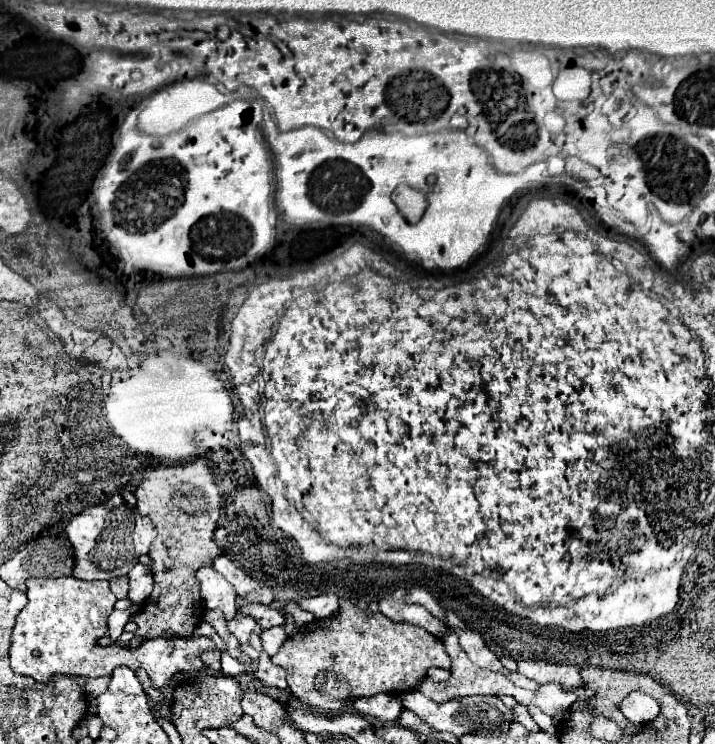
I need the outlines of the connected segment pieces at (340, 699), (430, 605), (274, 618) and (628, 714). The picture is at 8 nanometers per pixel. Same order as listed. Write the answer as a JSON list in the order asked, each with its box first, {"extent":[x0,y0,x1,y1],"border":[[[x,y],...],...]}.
[{"extent":[272,601,450,711],"border":[[[340,601],[340,613],[328,619],[318,619],[312,621],[304,627],[298,629],[296,635],[288,637],[280,651],[272,657],[272,663],[280,665],[286,669],[286,681],[290,693],[300,699],[302,703],[318,709],[336,709],[340,711],[342,707],[350,705],[350,699],[358,697],[370,697],[376,693],[394,693],[402,695],[408,689],[416,687],[424,677],[430,667],[442,667],[450,669],[450,657],[444,651],[442,639],[434,637],[422,627],[410,625],[410,623],[394,623],[380,611],[362,611],[354,603]]]},{"extent":[406,587,444,621],"border":[[[412,587],[412,589],[408,589],[406,591],[406,603],[408,605],[412,605],[412,603],[416,603],[416,605],[424,605],[434,617],[438,617],[438,619],[442,619],[444,621],[444,609],[436,603],[436,599],[426,591],[426,589],[422,589],[422,587]]]},{"extent":[242,603,284,629],"border":[[[250,603],[250,605],[242,607],[242,613],[252,615],[262,629],[284,625],[284,613],[280,609],[274,609],[274,607],[262,605],[262,603]]]},{"extent":[620,691,660,725],"border":[[[636,691],[636,693],[630,693],[630,695],[620,703],[620,711],[622,711],[622,715],[624,715],[628,721],[632,721],[632,723],[636,723],[636,725],[642,725],[642,723],[648,723],[648,721],[652,721],[652,719],[658,717],[660,705],[658,705],[656,699],[648,697],[646,693]]]}]

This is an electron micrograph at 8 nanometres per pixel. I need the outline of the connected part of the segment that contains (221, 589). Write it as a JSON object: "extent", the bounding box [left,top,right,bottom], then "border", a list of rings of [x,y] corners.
{"extent":[196,567,238,621],"border":[[[202,567],[196,573],[200,581],[200,591],[202,591],[202,601],[208,609],[220,609],[224,611],[226,619],[230,621],[237,613],[236,601],[238,595],[234,587],[212,567]]]}

